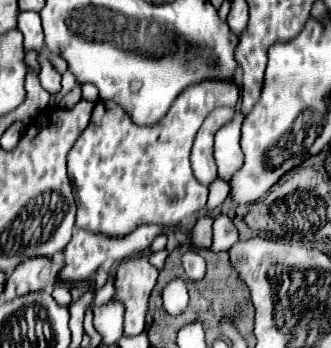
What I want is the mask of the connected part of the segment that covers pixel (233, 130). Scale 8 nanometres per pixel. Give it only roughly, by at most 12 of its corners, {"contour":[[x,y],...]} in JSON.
{"contour":[[243,114],[215,132],[215,162],[229,182],[243,164]]}

